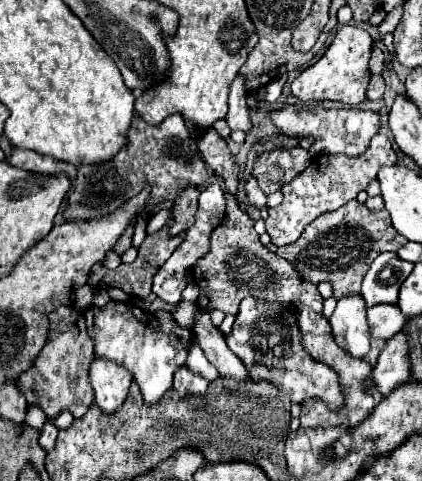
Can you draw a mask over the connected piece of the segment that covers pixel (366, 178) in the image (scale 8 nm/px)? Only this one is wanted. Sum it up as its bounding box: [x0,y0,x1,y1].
[264,132,398,246]

